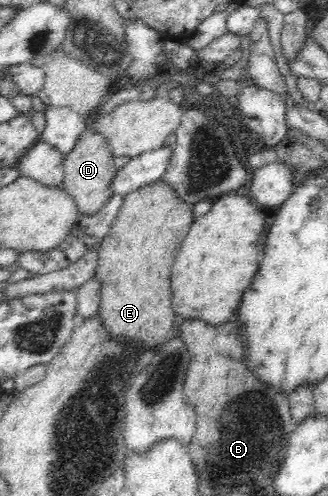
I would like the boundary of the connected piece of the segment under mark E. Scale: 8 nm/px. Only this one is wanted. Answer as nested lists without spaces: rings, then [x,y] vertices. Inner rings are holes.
[[[163,178],[154,183],[142,185],[124,197],[116,219],[100,245],[96,277],[100,279],[102,290],[99,317],[103,319],[105,331],[122,341],[135,343],[137,347],[159,347],[176,335],[173,320],[176,313],[171,309],[171,261],[175,259],[181,242],[185,239],[193,219],[193,203],[183,201],[172,185]]]

